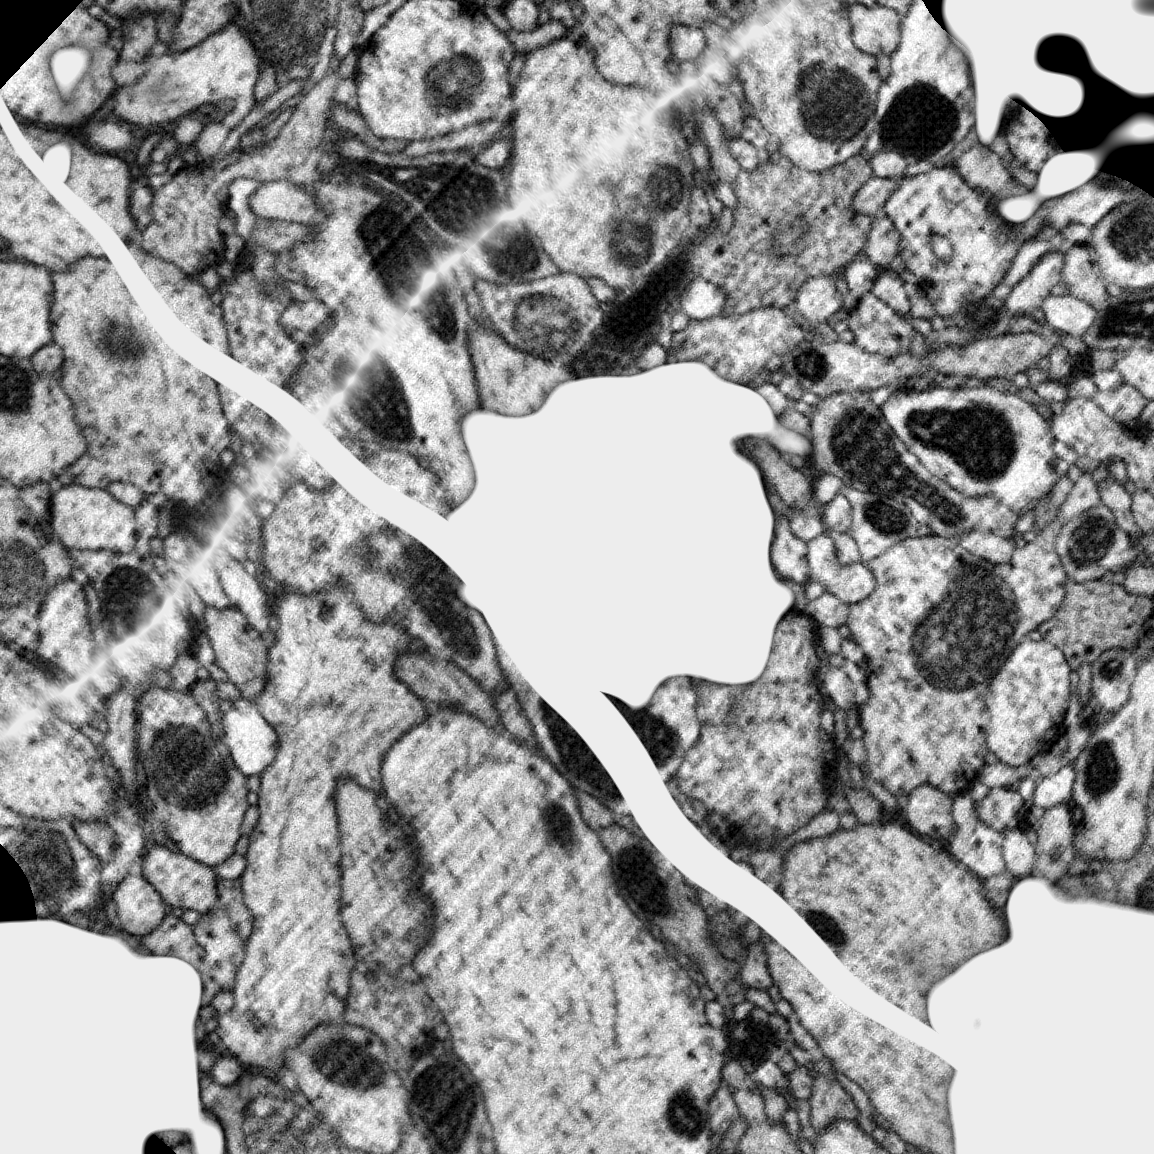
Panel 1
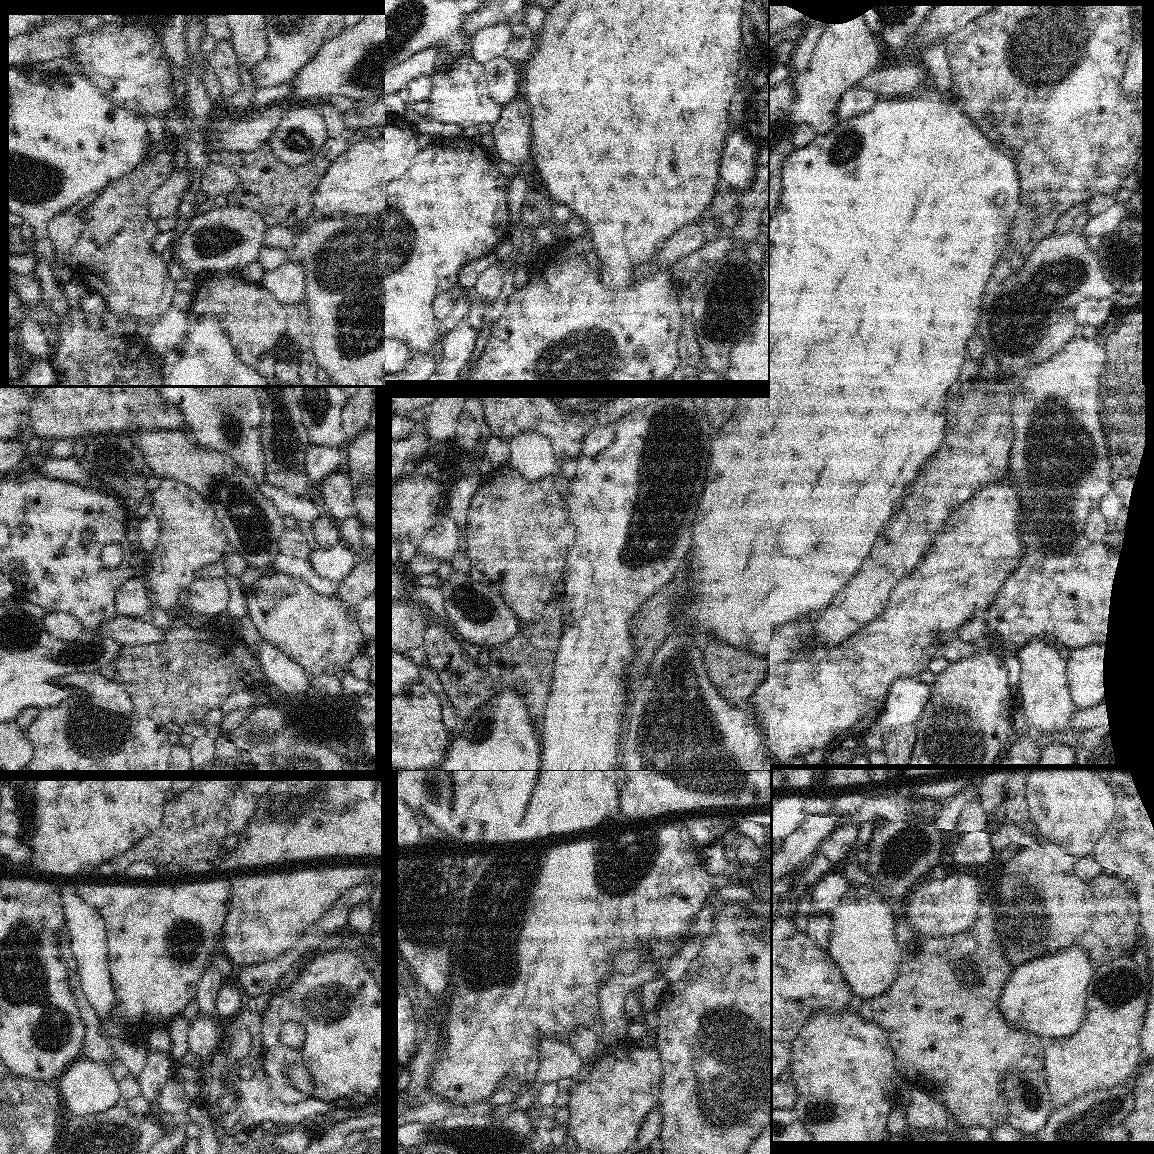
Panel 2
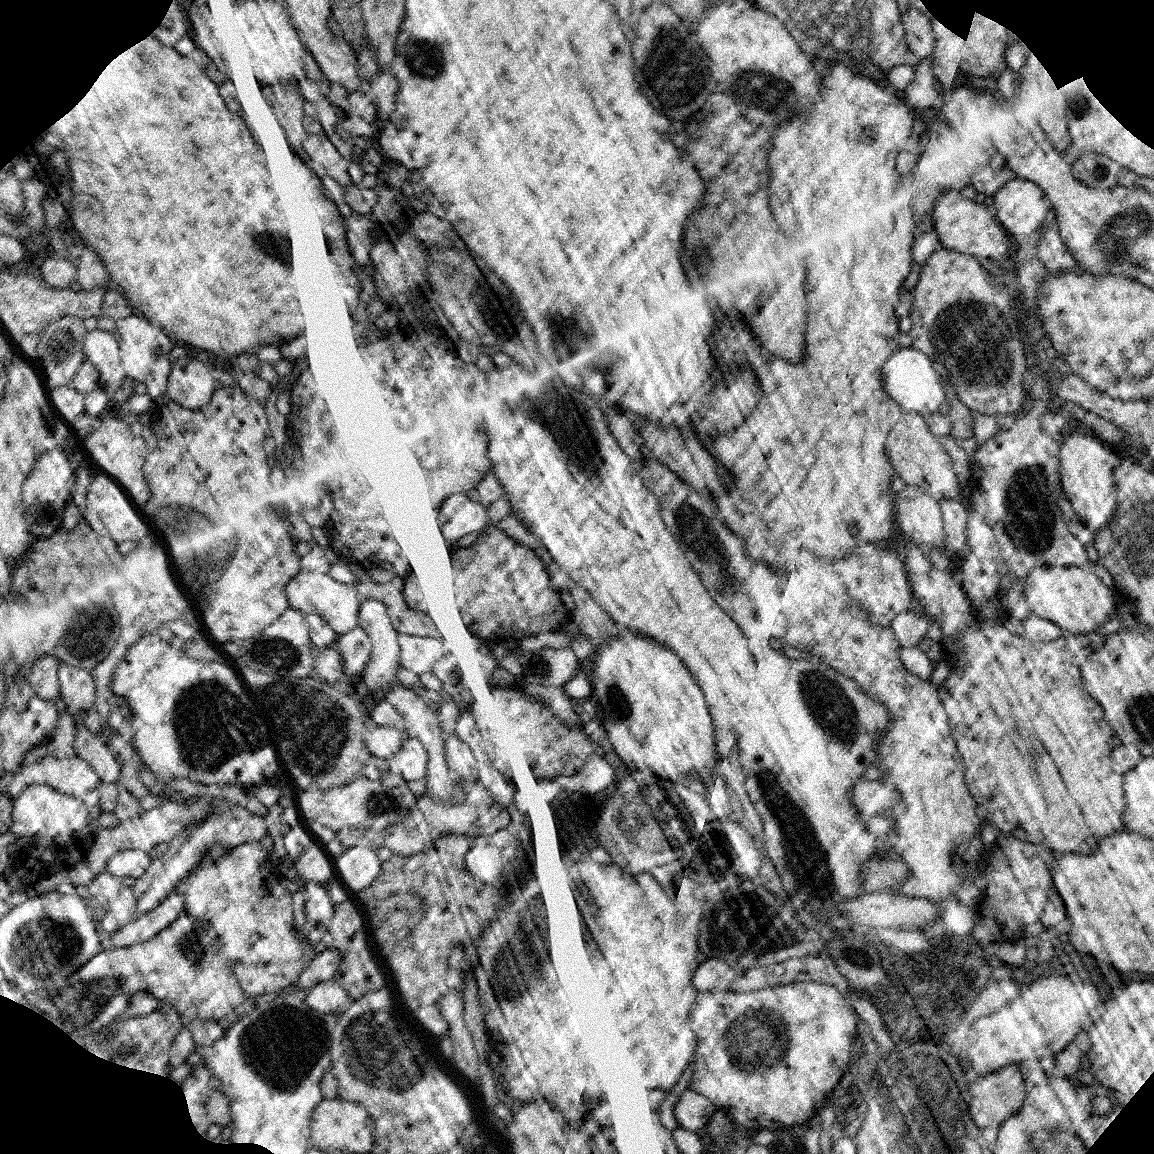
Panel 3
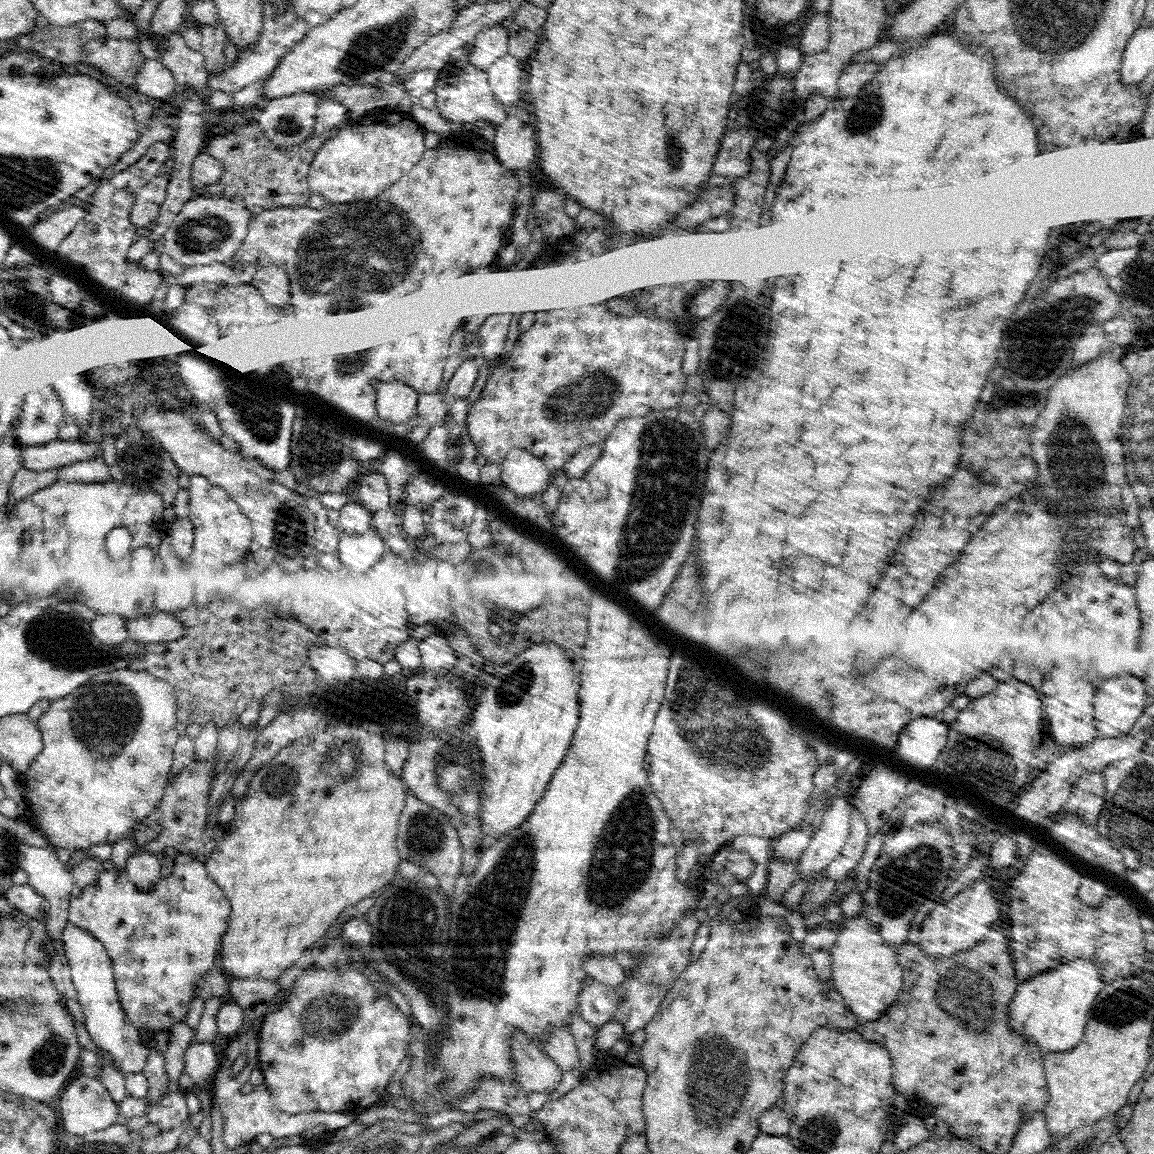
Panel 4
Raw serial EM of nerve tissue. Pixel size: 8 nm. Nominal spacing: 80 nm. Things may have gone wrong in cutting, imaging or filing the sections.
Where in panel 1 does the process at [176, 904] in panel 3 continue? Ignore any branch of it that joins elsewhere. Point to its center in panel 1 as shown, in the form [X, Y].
[1025, 259]

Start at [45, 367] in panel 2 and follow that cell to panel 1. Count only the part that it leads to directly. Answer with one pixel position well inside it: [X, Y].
[1071, 315]

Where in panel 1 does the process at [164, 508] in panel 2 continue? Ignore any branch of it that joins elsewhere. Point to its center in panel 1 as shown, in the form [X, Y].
[877, 328]

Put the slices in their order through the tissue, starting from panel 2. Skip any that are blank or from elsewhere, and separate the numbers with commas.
2, 4, 1, 3

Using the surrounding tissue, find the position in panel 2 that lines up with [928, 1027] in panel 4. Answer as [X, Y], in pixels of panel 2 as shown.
[929, 1004]

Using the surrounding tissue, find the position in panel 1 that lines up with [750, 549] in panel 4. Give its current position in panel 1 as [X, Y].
[488, 767]

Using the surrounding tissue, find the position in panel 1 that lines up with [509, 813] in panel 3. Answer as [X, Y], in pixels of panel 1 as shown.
[669, 341]

